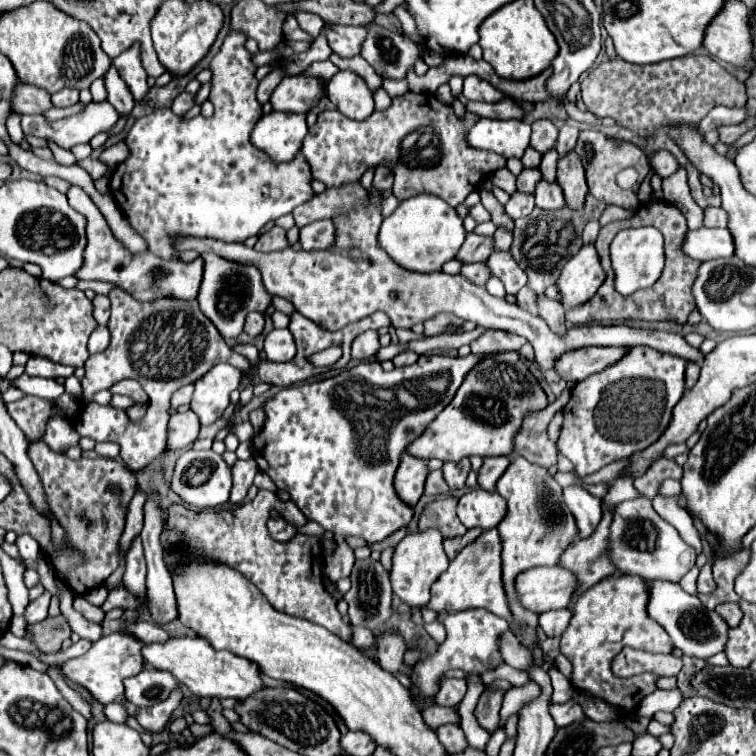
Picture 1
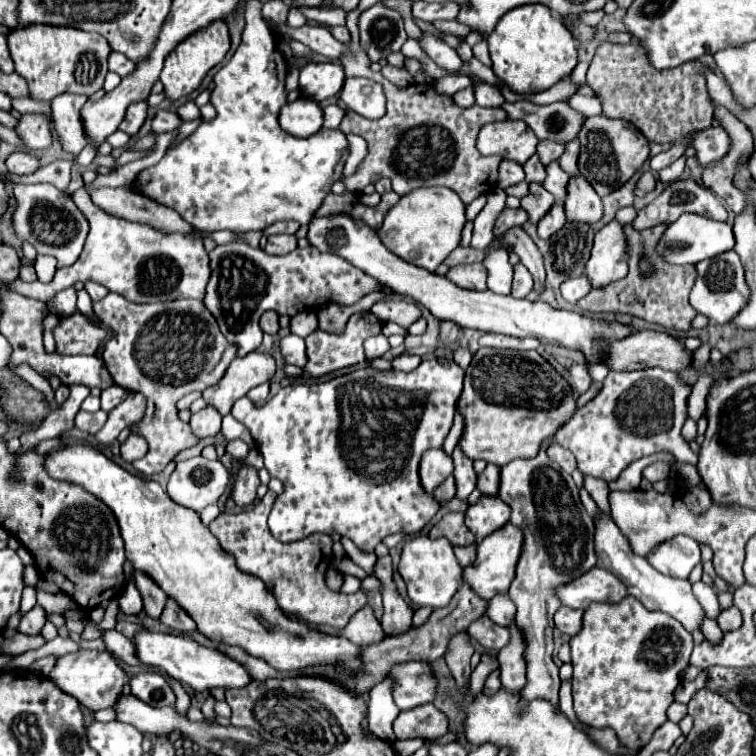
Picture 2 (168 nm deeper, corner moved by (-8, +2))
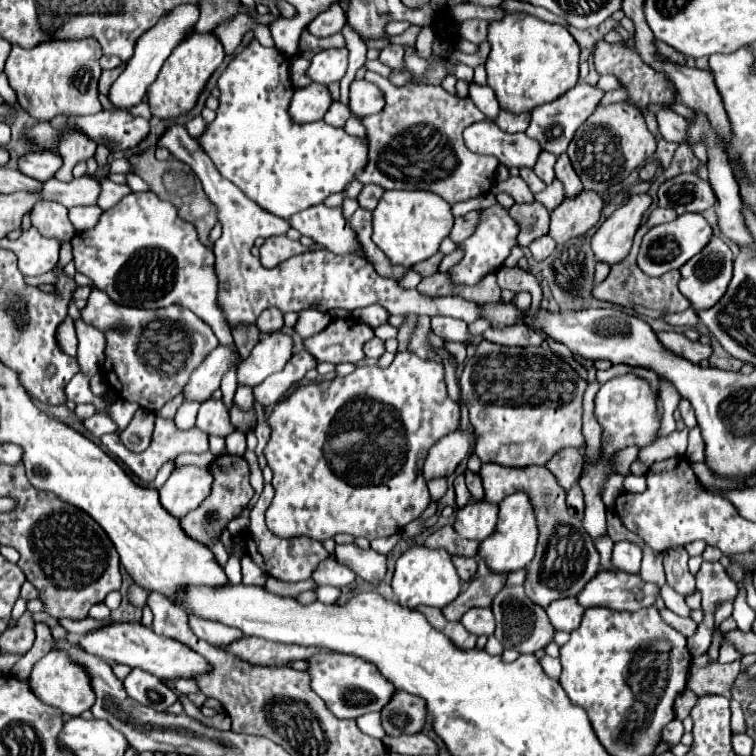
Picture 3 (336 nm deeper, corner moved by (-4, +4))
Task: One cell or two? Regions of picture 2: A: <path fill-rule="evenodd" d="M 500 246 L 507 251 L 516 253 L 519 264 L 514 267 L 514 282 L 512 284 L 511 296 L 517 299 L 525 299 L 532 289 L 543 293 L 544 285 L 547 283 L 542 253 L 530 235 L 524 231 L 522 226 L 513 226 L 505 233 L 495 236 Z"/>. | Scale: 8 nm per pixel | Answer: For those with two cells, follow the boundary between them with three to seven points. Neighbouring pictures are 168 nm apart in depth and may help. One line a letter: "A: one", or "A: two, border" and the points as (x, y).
A: two, border (519, 263), (526, 268), (531, 276), (533, 288)

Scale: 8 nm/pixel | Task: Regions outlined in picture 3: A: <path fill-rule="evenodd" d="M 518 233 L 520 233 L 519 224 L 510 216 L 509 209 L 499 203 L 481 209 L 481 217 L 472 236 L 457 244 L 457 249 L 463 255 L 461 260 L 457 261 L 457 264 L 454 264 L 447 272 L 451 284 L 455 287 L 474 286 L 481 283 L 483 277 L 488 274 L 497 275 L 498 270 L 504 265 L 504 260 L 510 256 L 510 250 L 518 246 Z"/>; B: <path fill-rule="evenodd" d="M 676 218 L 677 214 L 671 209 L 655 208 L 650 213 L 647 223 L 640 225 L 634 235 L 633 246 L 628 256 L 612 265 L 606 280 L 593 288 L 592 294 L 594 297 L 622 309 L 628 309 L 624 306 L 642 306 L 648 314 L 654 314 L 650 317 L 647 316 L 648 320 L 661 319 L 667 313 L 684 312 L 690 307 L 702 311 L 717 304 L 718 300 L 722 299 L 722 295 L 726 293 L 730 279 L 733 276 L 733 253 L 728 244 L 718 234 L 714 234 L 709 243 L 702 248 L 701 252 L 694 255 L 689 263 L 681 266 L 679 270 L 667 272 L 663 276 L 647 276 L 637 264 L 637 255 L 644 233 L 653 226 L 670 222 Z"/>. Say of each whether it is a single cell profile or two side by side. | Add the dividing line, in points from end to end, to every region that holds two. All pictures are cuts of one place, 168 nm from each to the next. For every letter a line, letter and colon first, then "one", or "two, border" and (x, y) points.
A: one
B: two, border (679, 270), (678, 288), (691, 306)

